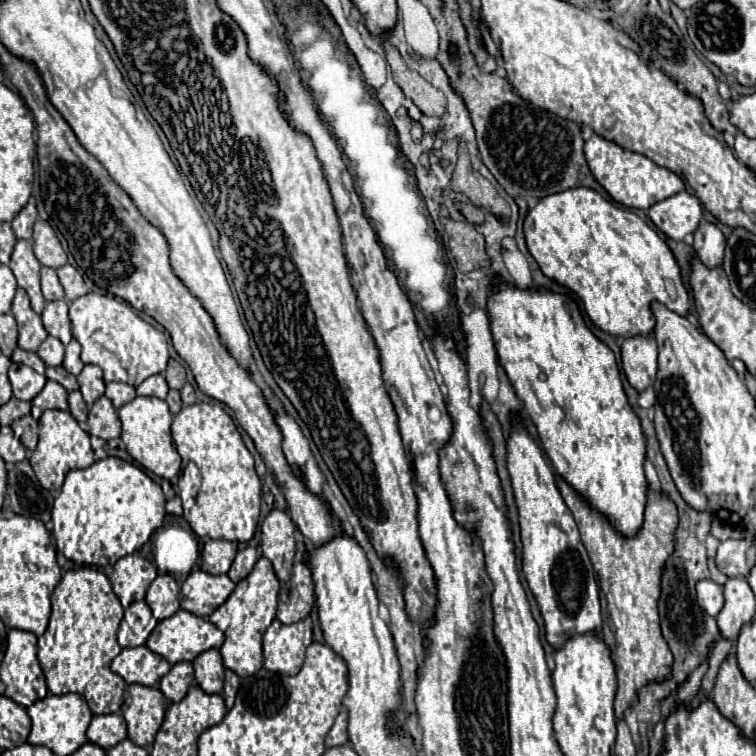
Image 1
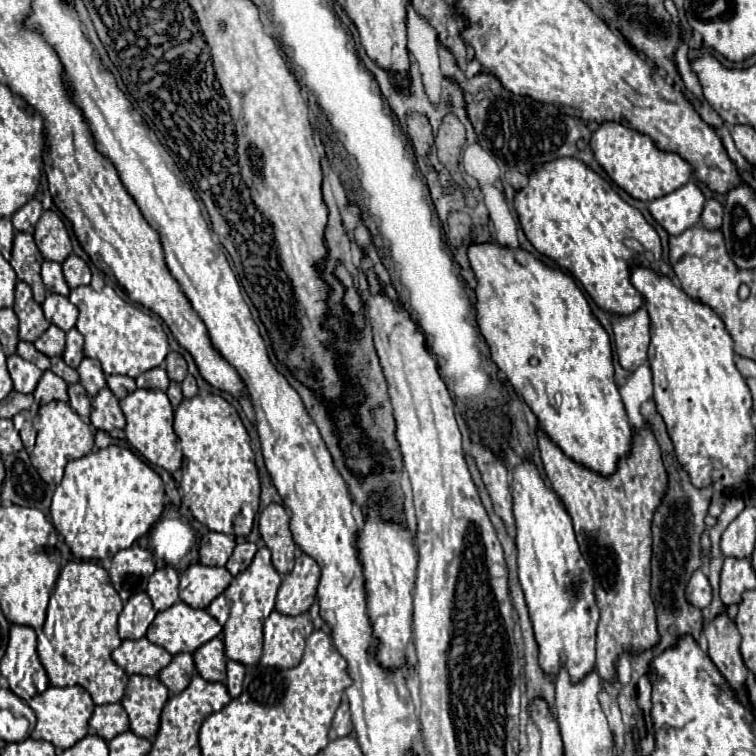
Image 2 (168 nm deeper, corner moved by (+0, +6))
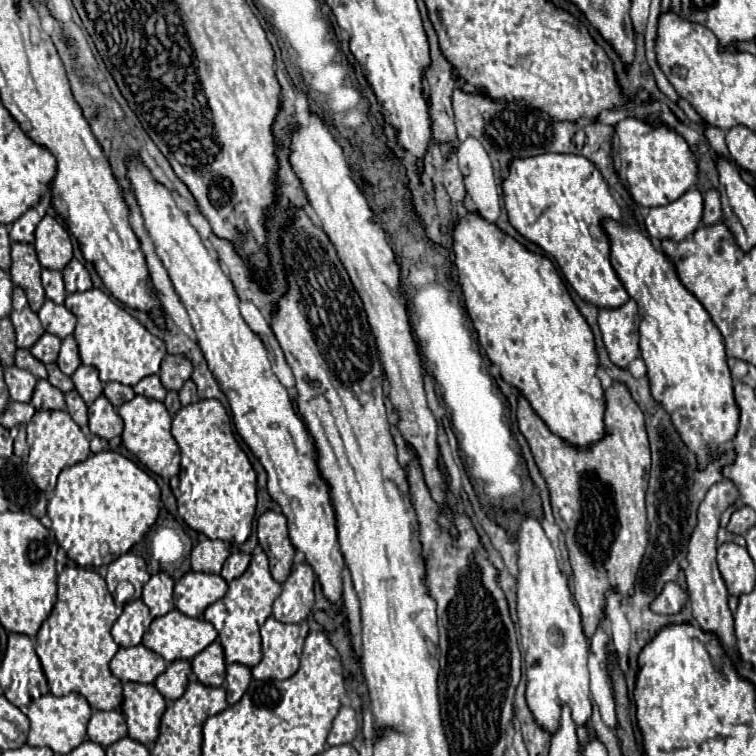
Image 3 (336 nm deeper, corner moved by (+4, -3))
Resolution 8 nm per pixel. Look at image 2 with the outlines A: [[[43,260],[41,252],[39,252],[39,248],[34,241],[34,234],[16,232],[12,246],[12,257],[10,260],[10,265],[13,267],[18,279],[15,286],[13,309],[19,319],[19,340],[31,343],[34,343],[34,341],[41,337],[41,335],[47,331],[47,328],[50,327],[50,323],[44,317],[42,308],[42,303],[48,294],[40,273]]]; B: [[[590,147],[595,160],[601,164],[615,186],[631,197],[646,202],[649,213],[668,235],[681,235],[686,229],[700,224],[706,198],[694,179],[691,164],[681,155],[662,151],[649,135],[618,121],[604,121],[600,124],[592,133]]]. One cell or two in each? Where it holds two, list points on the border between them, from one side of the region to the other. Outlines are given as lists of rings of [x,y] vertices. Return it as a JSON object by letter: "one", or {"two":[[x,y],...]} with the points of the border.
{"A":{"two":[[18,280],[22,280],[31,289],[32,297],[41,304]]},"B":{"two":[[693,179],[670,192],[647,203]]}}

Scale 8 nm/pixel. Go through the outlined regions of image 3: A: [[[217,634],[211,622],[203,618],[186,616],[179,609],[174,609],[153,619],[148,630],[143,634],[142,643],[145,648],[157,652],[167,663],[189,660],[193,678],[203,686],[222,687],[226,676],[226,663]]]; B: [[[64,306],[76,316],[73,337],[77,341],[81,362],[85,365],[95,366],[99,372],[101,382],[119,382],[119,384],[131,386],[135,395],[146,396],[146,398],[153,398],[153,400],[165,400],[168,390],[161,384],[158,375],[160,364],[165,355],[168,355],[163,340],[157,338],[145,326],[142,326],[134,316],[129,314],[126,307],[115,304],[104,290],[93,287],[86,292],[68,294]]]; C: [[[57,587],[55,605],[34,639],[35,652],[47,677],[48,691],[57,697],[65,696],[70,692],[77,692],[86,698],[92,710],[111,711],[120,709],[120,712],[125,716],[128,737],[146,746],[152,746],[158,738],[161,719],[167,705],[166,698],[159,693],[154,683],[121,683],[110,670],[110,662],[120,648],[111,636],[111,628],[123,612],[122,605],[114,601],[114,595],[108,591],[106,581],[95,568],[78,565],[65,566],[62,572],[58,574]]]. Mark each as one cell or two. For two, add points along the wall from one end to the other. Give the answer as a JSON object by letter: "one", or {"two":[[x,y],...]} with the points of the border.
{"A":{"two":[[217,640],[215,639],[189,660]]},"B":{"two":[[157,375],[154,373],[147,375],[131,386]]},"C":{"two":[[122,683],[122,696],[120,708]]}}

